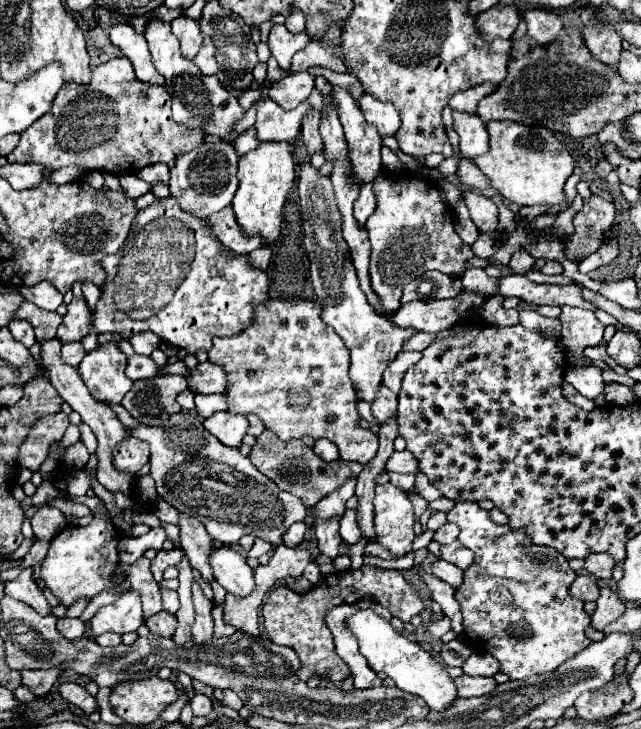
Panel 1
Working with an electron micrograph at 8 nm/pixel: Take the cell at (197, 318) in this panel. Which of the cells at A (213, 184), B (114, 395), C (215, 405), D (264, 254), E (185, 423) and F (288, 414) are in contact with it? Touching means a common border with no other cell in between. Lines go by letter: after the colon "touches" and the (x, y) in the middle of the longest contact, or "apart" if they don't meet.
A: touches (185, 210)
B: touches (109, 340)
C: apart
D: touches (254, 268)
E: apart
F: touches (240, 330)

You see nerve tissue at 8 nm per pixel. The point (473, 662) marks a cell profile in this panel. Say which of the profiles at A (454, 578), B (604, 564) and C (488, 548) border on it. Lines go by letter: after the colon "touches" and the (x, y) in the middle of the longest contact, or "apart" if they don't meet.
A: apart
B: apart
C: touches (491, 656)

